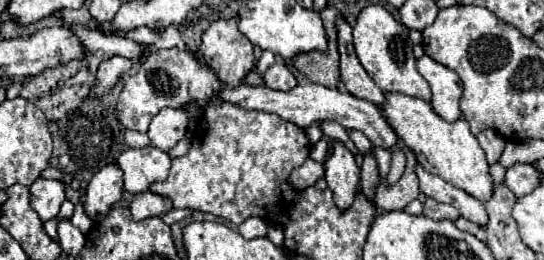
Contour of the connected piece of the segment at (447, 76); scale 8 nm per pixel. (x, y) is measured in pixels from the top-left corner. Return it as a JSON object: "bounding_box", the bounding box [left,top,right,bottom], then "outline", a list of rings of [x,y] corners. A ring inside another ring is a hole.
{"bounding_box":[416,54,462,122],"outline":[[[426,54],[422,58],[418,58],[416,68],[432,88],[430,104],[436,110],[436,114],[440,114],[448,122],[458,120],[462,116],[462,112],[458,108],[458,102],[462,96],[462,82],[460,82],[458,74],[448,70],[446,66],[438,64],[436,60],[432,60]]]}

